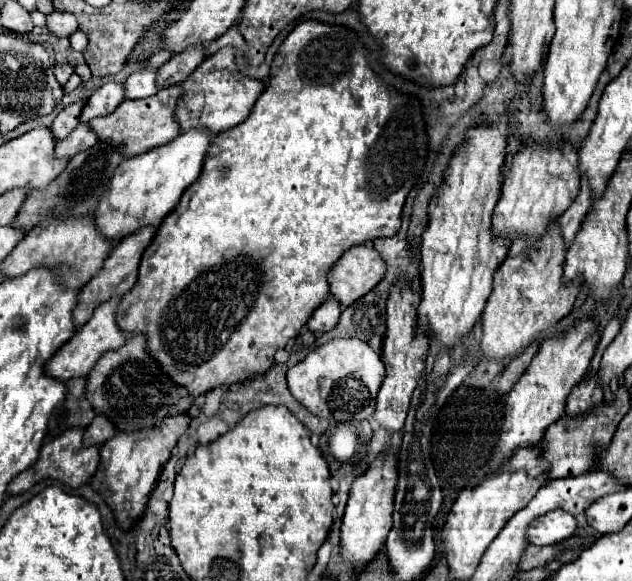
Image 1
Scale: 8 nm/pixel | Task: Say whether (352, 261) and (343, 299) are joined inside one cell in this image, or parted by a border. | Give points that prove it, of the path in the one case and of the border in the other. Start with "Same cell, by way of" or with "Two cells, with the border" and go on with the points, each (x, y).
Same cell, by way of (357, 292)

